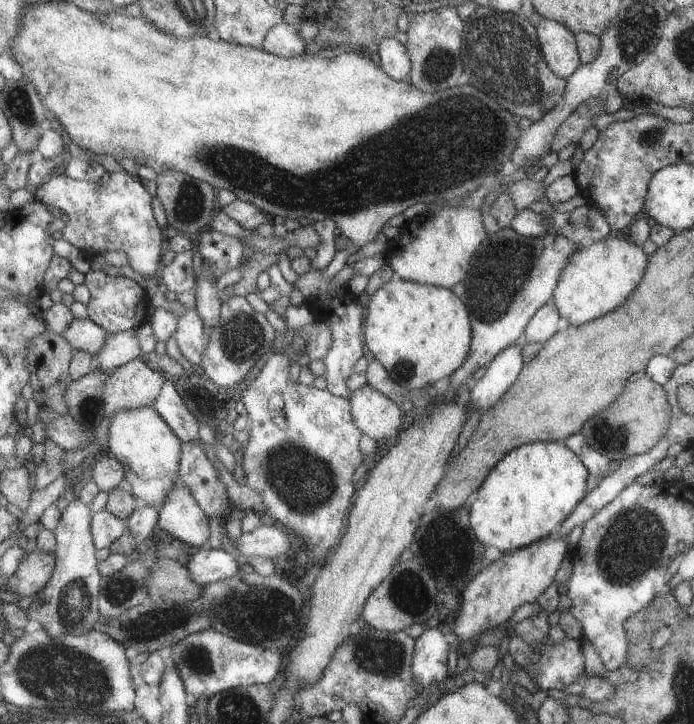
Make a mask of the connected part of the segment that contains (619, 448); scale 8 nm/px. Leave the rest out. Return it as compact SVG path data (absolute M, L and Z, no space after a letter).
M646 371L628 378L620 396L608 408L584 423L581 433L586 442L610 460L624 460L649 451L669 427L671 406L663 386L655 383Z

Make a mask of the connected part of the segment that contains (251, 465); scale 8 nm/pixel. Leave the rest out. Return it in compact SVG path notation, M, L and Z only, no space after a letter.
M278 350L264 366L258 378L242 393L244 402L251 416L251 439L246 447L243 466L247 485L264 498L265 515L279 520L302 536L304 547L312 560L324 558L324 555L338 538L342 536L342 524L349 516L354 484L352 474L362 464L362 454L358 450L358 440L362 431L352 422L350 402L328 389L318 389L314 385L303 385L290 378L290 368L294 360Z

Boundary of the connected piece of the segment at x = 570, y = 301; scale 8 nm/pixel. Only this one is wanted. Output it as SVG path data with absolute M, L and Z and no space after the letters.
M608 235L596 242L583 243L567 258L556 283L551 302L562 319L581 325L618 308L638 286L648 257L631 240Z

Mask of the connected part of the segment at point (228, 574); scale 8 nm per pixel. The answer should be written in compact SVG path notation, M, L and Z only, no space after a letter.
M228 546L212 549L200 548L188 563L192 578L203 587L216 584L219 580L229 579L241 569L238 554Z

